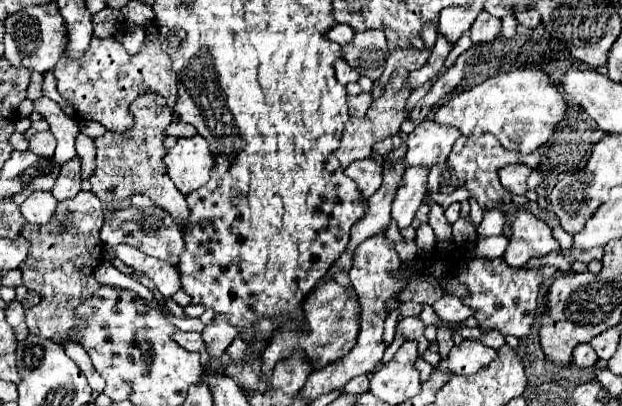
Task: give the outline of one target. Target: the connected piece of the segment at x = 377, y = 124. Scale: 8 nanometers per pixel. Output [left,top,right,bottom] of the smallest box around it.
[333,84,411,168]

